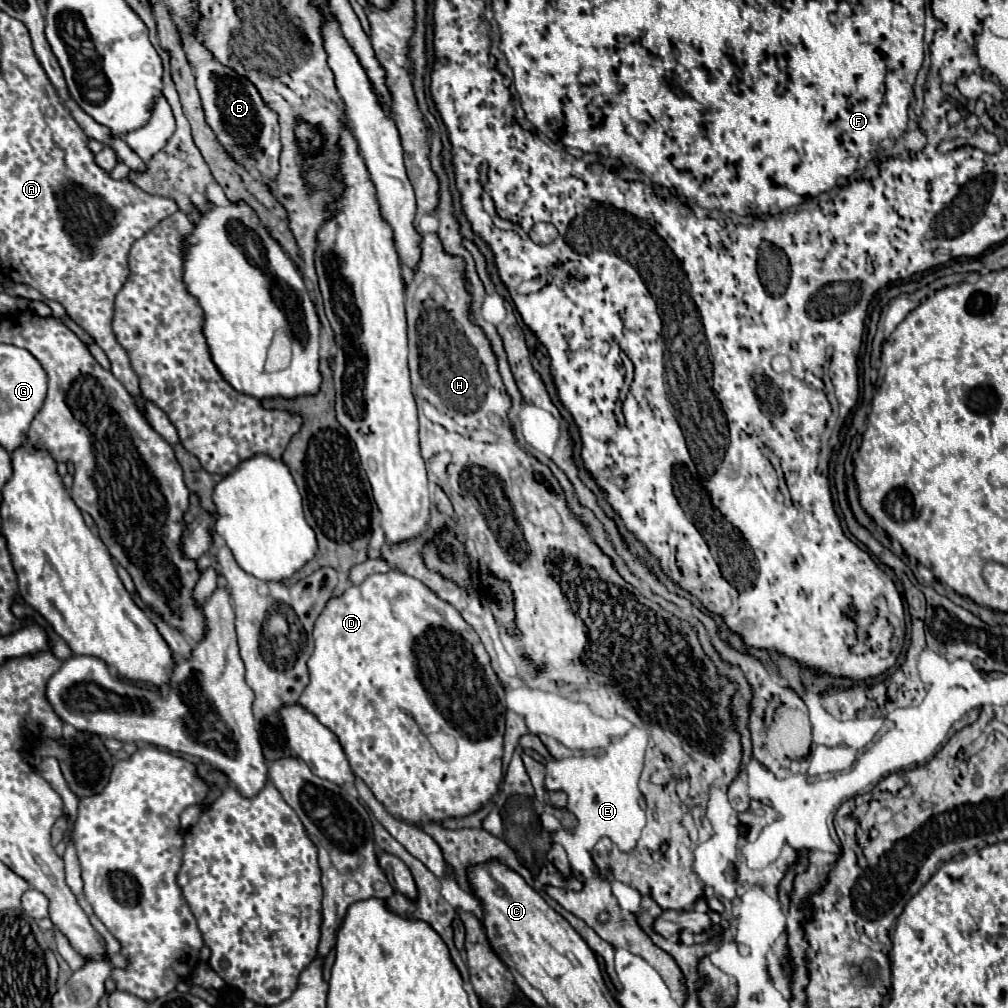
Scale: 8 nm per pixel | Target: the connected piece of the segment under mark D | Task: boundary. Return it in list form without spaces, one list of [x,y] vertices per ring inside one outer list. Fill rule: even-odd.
[[[391,570],[387,574],[371,574],[367,576],[361,584],[347,588],[339,598],[333,598],[327,602],[325,610],[321,612],[321,616],[315,622],[315,630],[313,630],[313,638],[315,638],[315,650],[309,658],[309,676],[311,682],[305,688],[305,692],[299,698],[299,706],[303,706],[307,712],[315,714],[317,720],[327,726],[333,734],[337,734],[353,772],[371,788],[371,792],[375,794],[375,798],[385,806],[385,810],[407,822],[413,826],[419,824],[429,824],[429,822],[443,822],[449,818],[465,818],[475,814],[477,810],[481,810],[485,804],[489,804],[489,800],[493,798],[493,794],[499,788],[499,782],[503,778],[503,734],[505,734],[505,690],[491,666],[491,658],[487,654],[487,650],[483,648],[477,632],[461,618],[461,614],[445,600],[441,600],[435,592],[431,592],[423,582],[419,582],[413,576],[407,576],[403,572]],[[427,732],[445,732],[449,736],[453,736],[457,740],[457,756],[449,762],[445,762],[441,756],[437,756],[435,748],[429,744]]]

